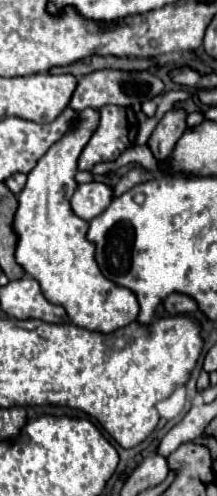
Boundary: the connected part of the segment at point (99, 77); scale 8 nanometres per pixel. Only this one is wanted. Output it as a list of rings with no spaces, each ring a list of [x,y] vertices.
[[[97,70],[97,72],[91,72],[87,76],[83,76],[79,82],[77,82],[77,88],[69,100],[69,106],[75,110],[75,112],[81,112],[85,108],[101,108],[101,106],[107,106],[107,104],[117,104],[117,106],[133,106],[137,102],[142,102],[141,110],[148,116],[153,117],[157,105],[153,99],[155,96],[159,96],[163,92],[163,82],[149,74],[149,72],[123,72],[123,70]]]

